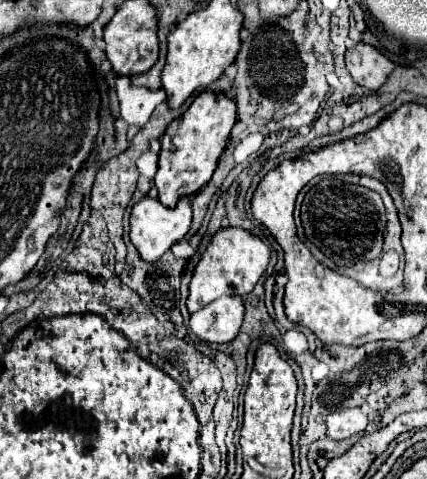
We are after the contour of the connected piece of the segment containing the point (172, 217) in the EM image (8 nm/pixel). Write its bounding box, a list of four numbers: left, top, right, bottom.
[131,196,193,262]

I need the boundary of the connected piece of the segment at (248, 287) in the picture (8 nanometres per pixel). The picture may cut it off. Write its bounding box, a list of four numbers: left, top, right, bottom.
[187,228,271,312]

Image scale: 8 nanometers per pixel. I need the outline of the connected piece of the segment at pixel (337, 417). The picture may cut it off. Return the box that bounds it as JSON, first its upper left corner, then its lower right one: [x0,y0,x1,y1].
[327,408,367,440]

